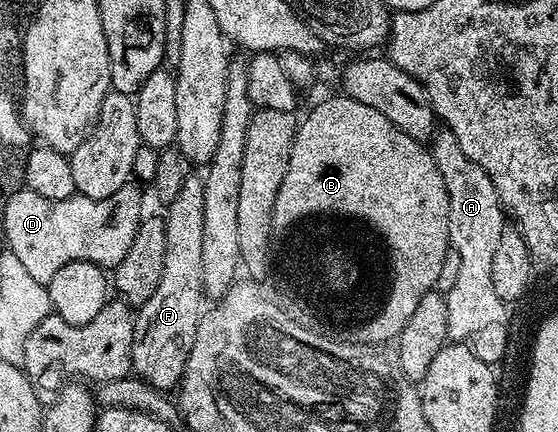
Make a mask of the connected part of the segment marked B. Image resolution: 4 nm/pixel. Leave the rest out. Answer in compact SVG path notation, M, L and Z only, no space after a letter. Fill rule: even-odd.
M346 96L338 97L317 103L301 118L293 140L293 152L289 152L289 168L285 168L285 180L281 180L281 188L277 192L270 233L279 264L279 269L275 272L275 290L279 293L277 302L287 315L297 320L297 324L324 334L327 338L333 338L336 342L383 346L398 339L405 324L409 324L409 316L417 312L417 304L421 304L423 297L435 290L437 276L441 273L441 264L445 261L445 252L449 249L451 240L449 192L445 192L445 180L441 180L441 172L437 172L437 164L430 149L420 139L401 132L401 128L385 120L385 116L377 112L377 108L369 108L369 104L361 104Z

